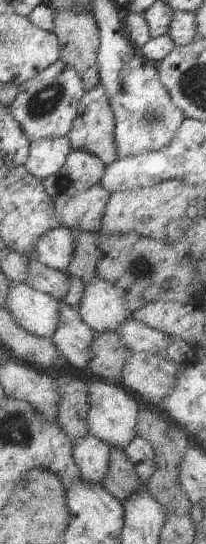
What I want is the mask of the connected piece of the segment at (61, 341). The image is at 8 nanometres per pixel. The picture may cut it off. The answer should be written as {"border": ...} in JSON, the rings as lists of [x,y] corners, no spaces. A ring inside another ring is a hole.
{"border":[[[64,300],[58,305],[58,313],[60,323],[56,333],[49,337],[50,341],[73,367],[80,370],[88,369],[89,361],[92,359],[90,349],[94,343],[95,331],[82,321],[79,310],[66,305]]]}

